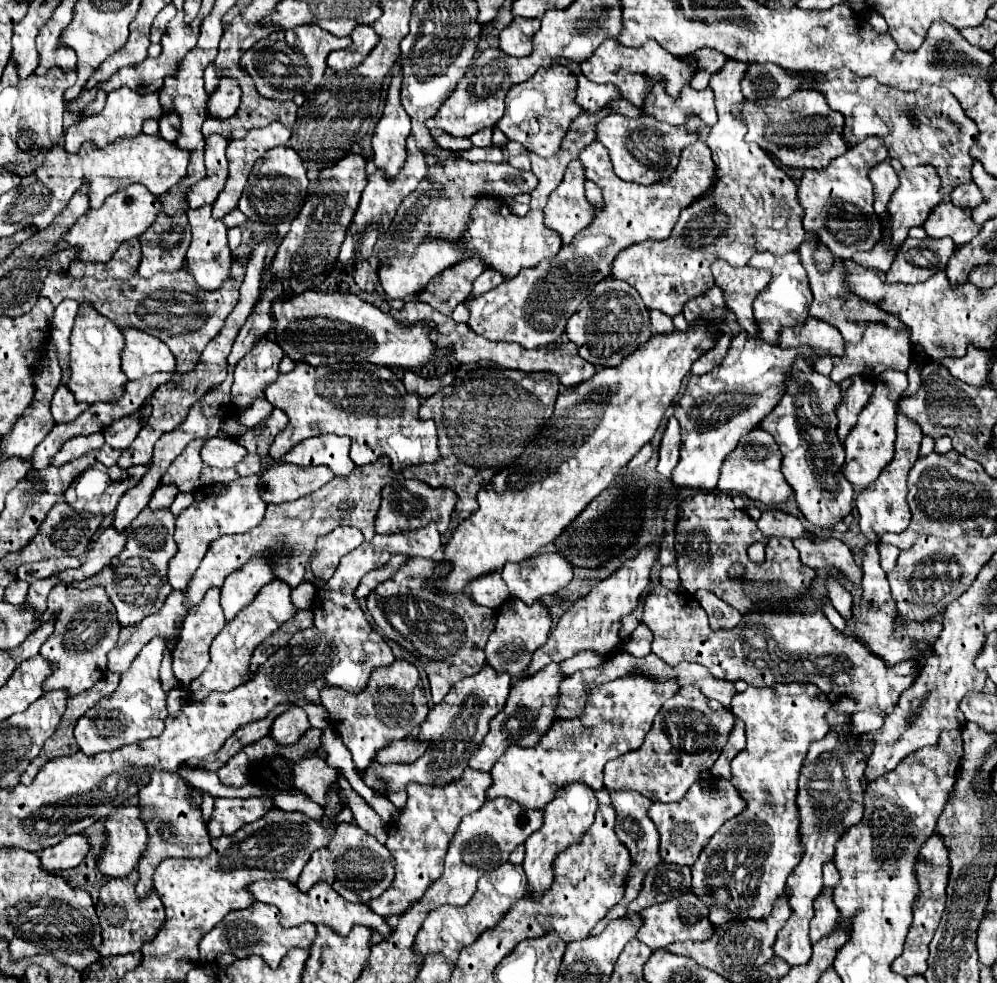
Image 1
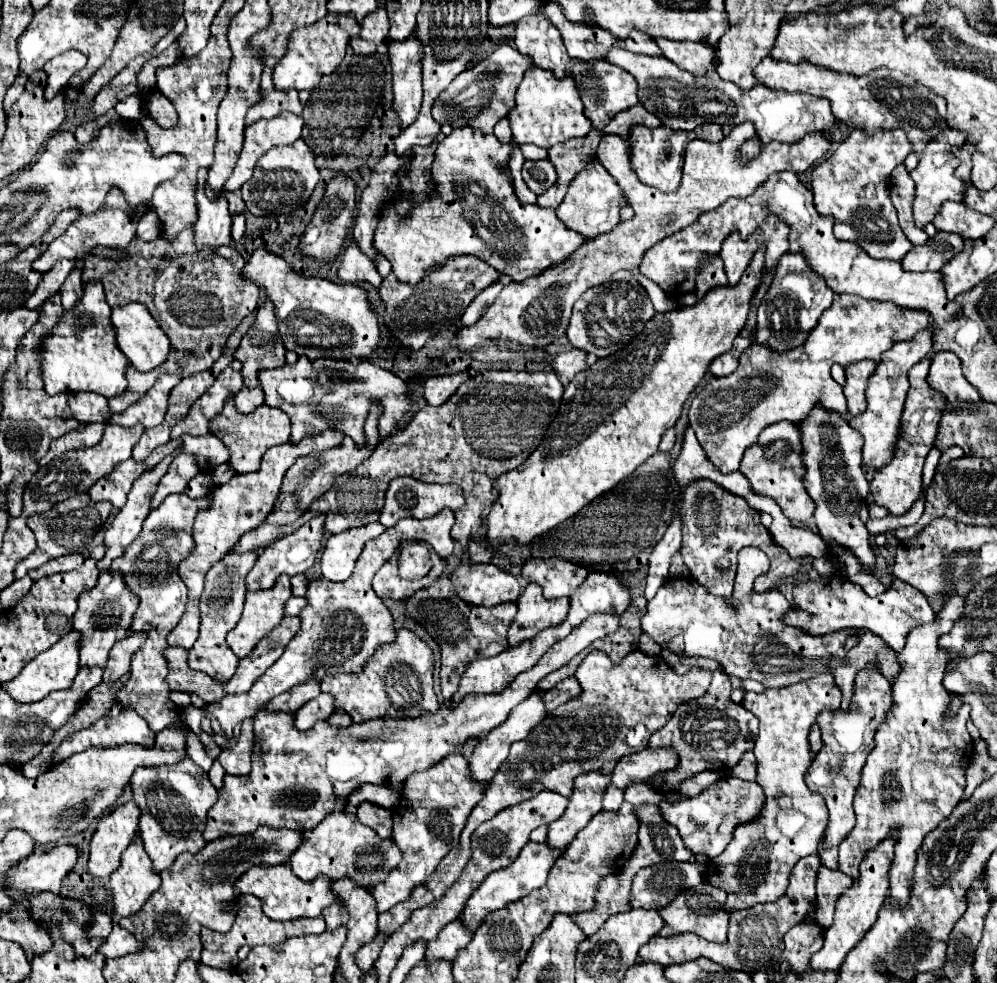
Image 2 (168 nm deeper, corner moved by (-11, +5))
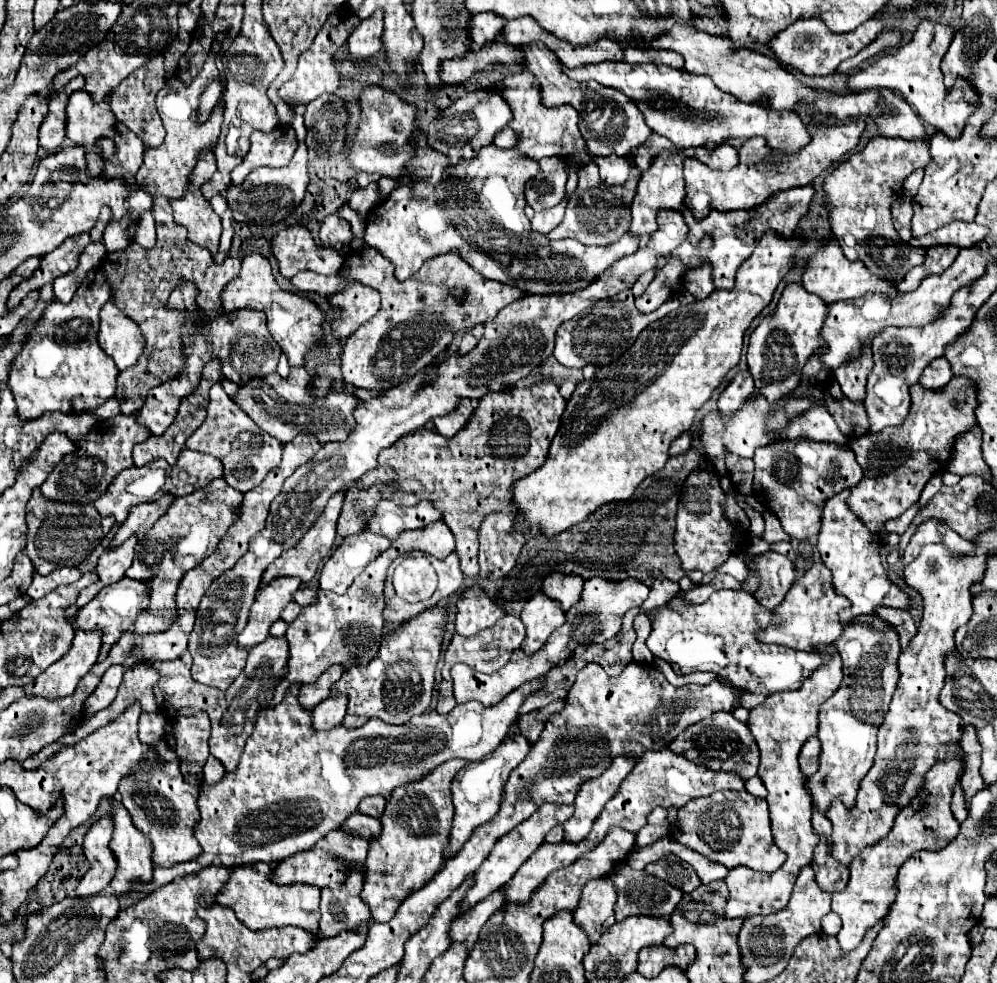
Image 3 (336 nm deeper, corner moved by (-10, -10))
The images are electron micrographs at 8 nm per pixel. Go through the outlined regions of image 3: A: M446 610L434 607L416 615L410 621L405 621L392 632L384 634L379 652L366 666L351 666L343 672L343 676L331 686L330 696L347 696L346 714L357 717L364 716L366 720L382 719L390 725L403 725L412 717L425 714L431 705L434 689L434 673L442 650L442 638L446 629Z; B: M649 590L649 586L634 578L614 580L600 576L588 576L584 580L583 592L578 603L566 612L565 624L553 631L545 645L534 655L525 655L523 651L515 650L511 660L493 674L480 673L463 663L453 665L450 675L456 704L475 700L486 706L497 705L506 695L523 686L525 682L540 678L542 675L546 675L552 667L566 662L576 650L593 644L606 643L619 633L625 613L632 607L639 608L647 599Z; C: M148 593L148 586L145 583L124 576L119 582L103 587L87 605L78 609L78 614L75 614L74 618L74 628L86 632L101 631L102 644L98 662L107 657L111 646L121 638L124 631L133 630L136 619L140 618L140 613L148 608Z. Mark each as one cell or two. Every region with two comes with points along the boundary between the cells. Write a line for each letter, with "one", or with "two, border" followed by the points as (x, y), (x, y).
A: one
B: one
C: one

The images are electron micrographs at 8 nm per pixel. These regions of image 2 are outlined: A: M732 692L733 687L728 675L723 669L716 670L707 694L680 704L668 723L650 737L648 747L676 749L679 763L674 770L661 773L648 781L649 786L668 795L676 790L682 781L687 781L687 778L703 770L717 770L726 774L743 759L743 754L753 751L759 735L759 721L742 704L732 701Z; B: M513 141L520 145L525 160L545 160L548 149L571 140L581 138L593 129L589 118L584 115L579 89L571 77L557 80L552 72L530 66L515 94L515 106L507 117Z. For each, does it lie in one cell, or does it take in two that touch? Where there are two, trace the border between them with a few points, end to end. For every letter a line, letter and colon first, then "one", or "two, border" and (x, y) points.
A: one
B: two, border (520, 145), (523, 143), (533, 143), (547, 149)

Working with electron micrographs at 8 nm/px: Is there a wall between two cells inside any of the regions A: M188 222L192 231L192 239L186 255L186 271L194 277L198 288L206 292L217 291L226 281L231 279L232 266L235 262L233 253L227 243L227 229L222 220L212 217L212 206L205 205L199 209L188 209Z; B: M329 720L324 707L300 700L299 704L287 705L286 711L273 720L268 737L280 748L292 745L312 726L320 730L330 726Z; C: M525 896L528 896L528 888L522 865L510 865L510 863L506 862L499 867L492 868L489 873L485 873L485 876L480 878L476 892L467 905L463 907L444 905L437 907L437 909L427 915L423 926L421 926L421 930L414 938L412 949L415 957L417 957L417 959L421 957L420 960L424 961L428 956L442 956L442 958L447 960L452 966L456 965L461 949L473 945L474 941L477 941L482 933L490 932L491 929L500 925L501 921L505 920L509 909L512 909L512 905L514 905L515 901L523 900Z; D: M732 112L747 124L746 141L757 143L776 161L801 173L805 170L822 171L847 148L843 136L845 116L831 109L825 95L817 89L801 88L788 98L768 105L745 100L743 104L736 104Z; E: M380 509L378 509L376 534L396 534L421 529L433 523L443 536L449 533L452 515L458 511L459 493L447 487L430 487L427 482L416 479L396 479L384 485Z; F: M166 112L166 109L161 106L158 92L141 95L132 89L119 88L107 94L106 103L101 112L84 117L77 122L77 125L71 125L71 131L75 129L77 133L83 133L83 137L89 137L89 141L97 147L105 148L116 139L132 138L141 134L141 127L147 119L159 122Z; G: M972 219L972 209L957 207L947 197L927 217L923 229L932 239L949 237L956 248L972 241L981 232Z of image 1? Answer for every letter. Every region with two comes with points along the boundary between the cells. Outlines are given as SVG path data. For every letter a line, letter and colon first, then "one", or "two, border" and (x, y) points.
A: one
B: two, border (299, 704), (307, 712), (307, 719), (311, 726)
C: one
D: one
E: one
F: one
G: one

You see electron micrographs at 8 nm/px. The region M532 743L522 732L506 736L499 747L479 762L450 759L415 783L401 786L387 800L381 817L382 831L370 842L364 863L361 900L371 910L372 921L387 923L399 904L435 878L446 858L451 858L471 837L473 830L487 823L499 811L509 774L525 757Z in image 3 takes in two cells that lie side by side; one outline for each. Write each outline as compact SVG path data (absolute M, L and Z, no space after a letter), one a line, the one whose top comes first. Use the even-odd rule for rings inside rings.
M522 732L506 736L499 747L479 762L468 762L461 768L451 783L452 803L455 806L450 835L450 844L445 848L445 858L451 858L471 837L473 830L487 823L499 811L502 792L509 774L525 757L532 743L528 742Z
M450 759L424 776L424 779L395 789L387 800L385 813L380 820L381 834L369 844L364 863L363 890L360 893L361 900L371 910L372 921L391 921L399 904L409 894L427 886L446 862L445 848L450 844L455 812L451 783L457 772L467 764L468 761L464 759Z

